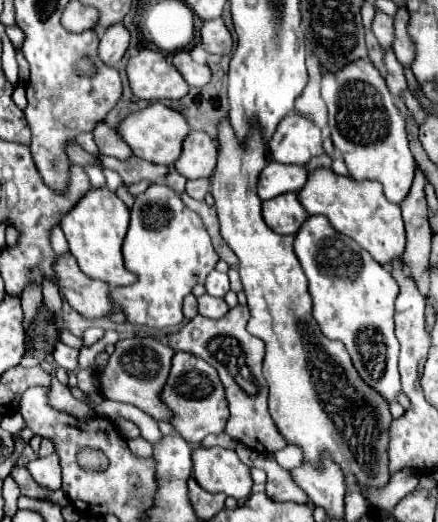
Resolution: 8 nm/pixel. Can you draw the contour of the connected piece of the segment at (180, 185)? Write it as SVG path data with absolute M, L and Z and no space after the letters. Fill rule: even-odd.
M171 169L171 175L169 175L167 183L169 183L169 185L171 185L171 189L175 189L177 193L185 193L187 179L185 177L181 177L175 169Z

